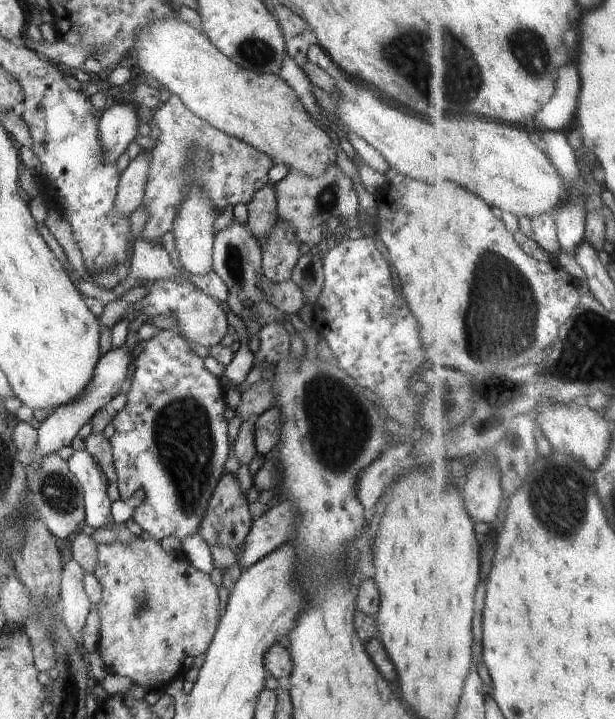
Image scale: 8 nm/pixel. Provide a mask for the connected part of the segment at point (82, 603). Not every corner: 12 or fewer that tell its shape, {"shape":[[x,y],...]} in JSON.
{"shape":[[63,564],[62,620],[82,648],[90,609],[82,567]]}

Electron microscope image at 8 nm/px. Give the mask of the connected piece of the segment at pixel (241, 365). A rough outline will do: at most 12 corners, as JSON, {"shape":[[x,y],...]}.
{"shape":[[231,311],[228,324],[238,335],[240,346],[227,364],[225,375],[242,384],[254,365],[248,332]]}

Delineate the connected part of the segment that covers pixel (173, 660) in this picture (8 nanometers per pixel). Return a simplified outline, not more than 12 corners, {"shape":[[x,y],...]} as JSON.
{"shape":[[150,536],[99,544],[97,650],[150,691],[204,654],[218,587]]}

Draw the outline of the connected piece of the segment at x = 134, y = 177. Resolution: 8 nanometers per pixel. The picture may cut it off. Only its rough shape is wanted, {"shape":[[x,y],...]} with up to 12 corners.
{"shape":[[142,151],[121,173],[114,212],[143,204],[150,155]]}

